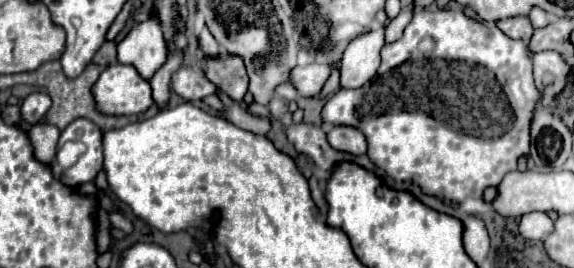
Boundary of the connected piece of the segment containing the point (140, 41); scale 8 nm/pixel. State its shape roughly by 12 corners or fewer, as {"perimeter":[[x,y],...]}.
{"perimeter":[[156,18],[138,24],[118,44],[118,62],[144,80],[168,60]]}

